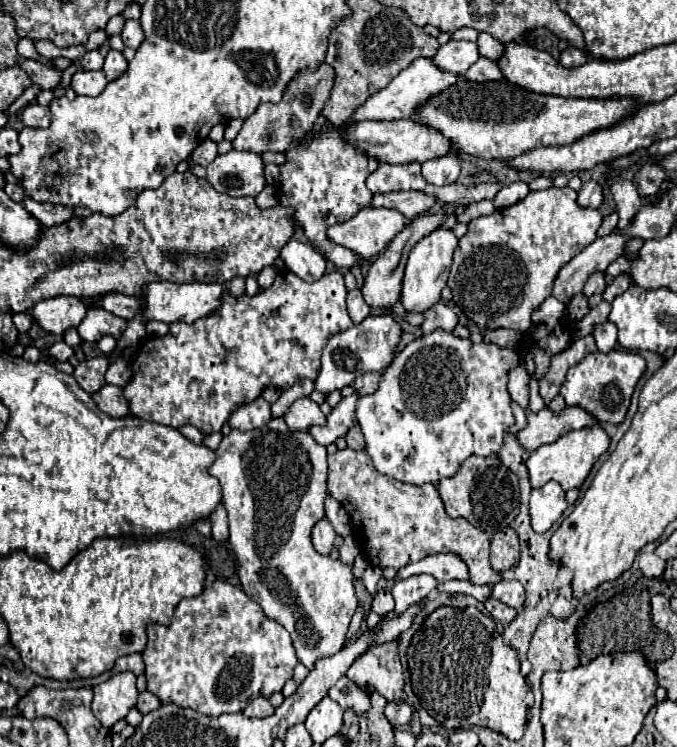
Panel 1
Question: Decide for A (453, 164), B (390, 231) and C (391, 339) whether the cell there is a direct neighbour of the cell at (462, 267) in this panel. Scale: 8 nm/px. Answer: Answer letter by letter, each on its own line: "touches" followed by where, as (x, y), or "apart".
A: apart
B: apart
C: apart

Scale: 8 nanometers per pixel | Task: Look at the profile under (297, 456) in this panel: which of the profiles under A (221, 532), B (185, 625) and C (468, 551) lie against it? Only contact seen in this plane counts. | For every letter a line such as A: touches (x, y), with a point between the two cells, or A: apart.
A: touches (227, 520)
B: touches (272, 620)
C: touches (327, 474)

